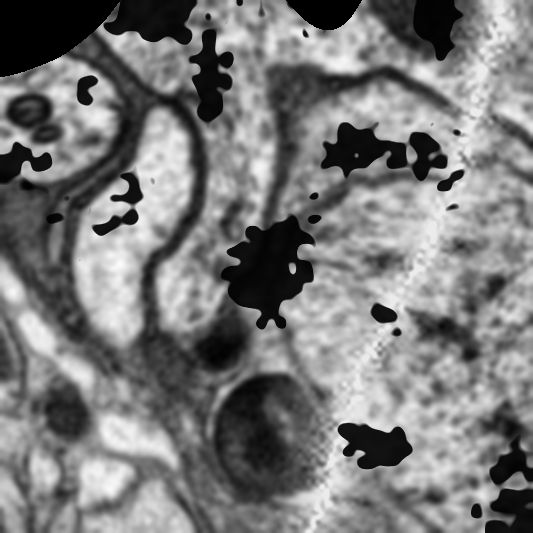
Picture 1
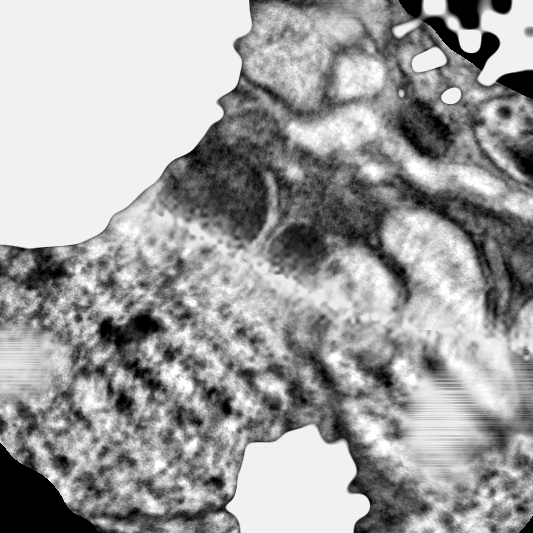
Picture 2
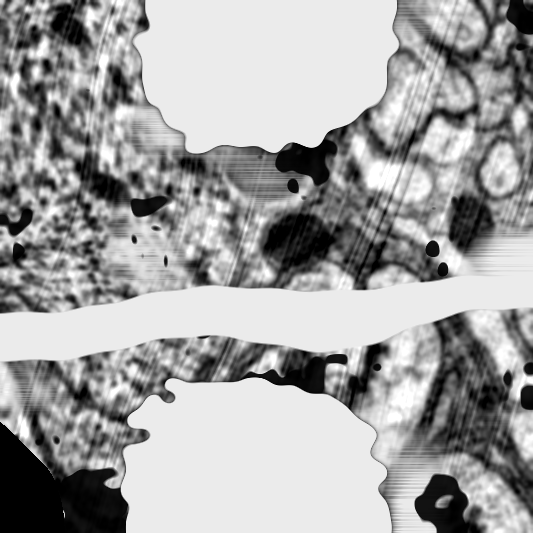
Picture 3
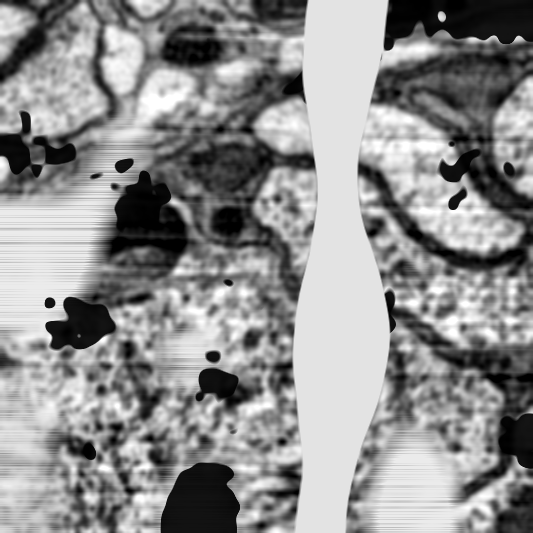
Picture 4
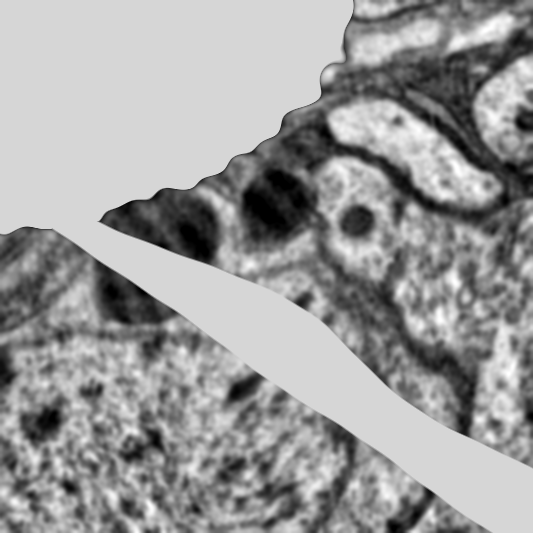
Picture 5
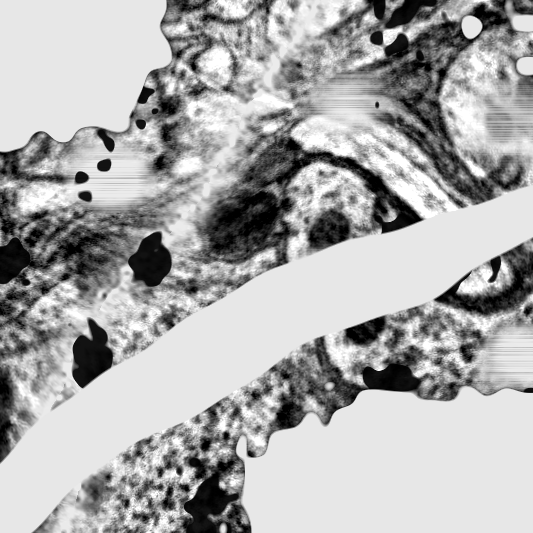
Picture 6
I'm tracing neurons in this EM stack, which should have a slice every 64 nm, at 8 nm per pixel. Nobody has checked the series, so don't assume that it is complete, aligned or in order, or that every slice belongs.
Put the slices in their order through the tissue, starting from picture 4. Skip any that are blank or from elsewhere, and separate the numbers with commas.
4, 1, 2, 3, 5, 6

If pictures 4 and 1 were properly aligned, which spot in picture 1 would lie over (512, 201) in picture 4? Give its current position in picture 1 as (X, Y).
(130, 131)

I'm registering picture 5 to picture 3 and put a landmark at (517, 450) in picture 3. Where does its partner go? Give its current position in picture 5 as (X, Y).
(479, 47)

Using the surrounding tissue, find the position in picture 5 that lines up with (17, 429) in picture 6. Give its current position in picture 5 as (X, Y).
(15, 398)

